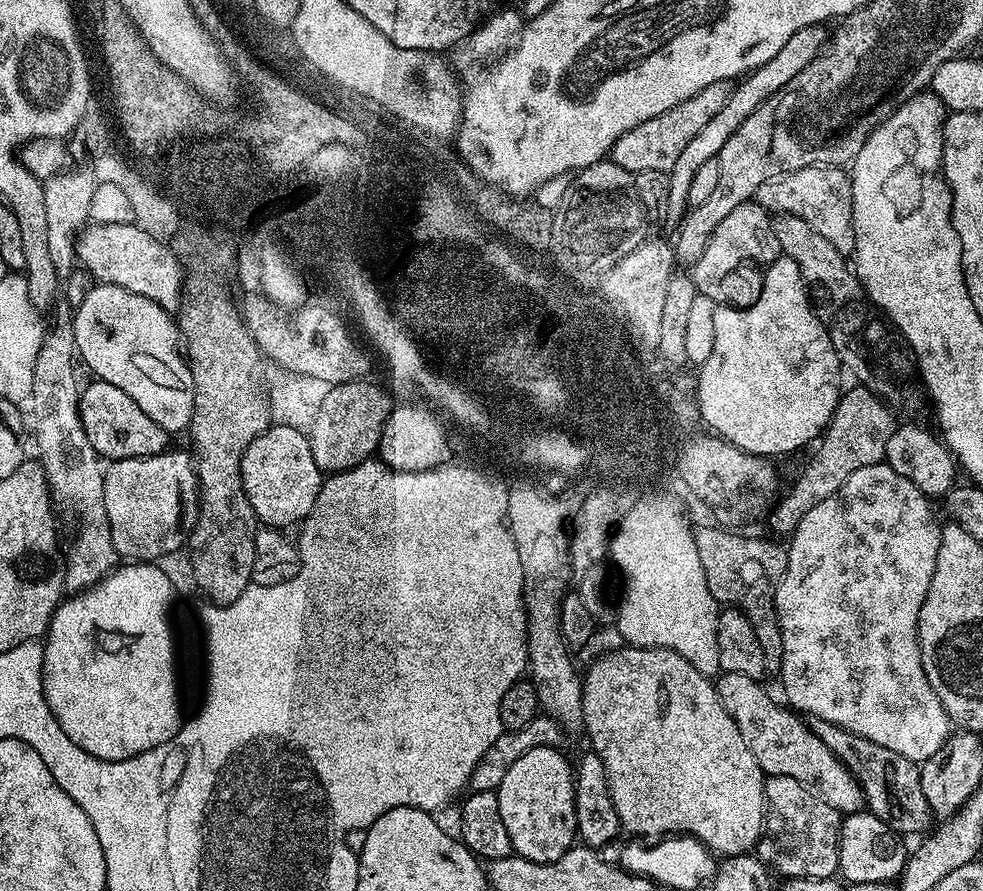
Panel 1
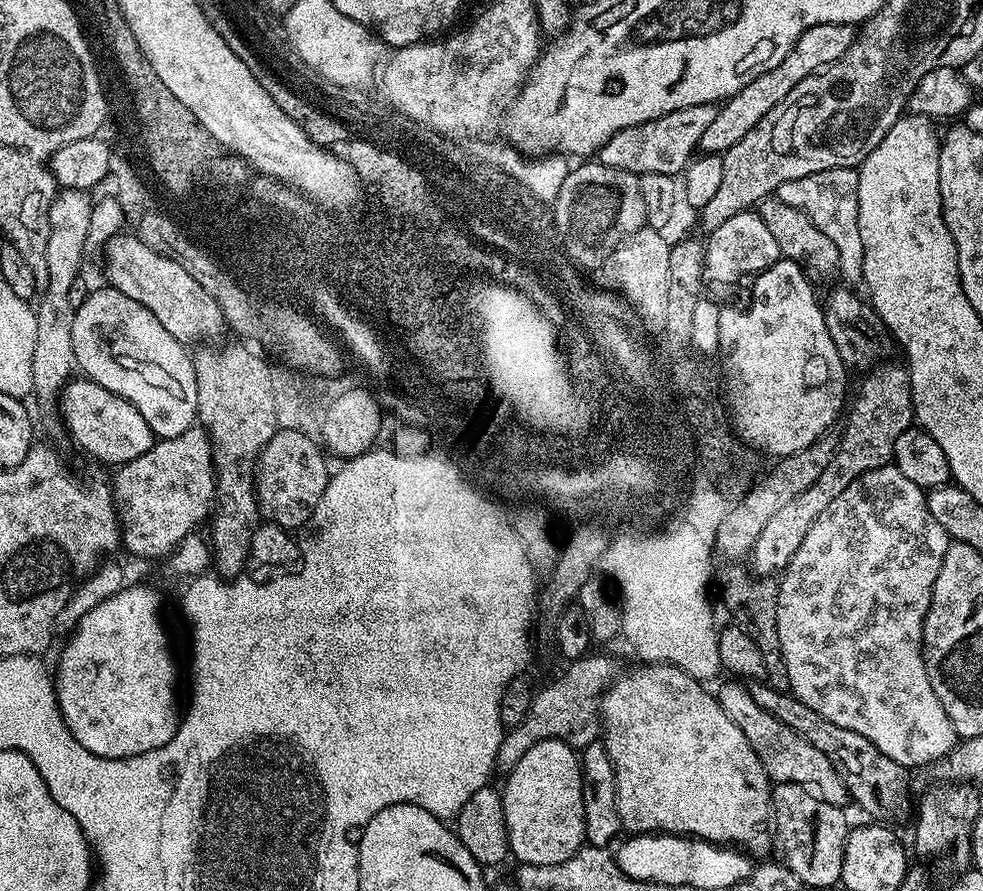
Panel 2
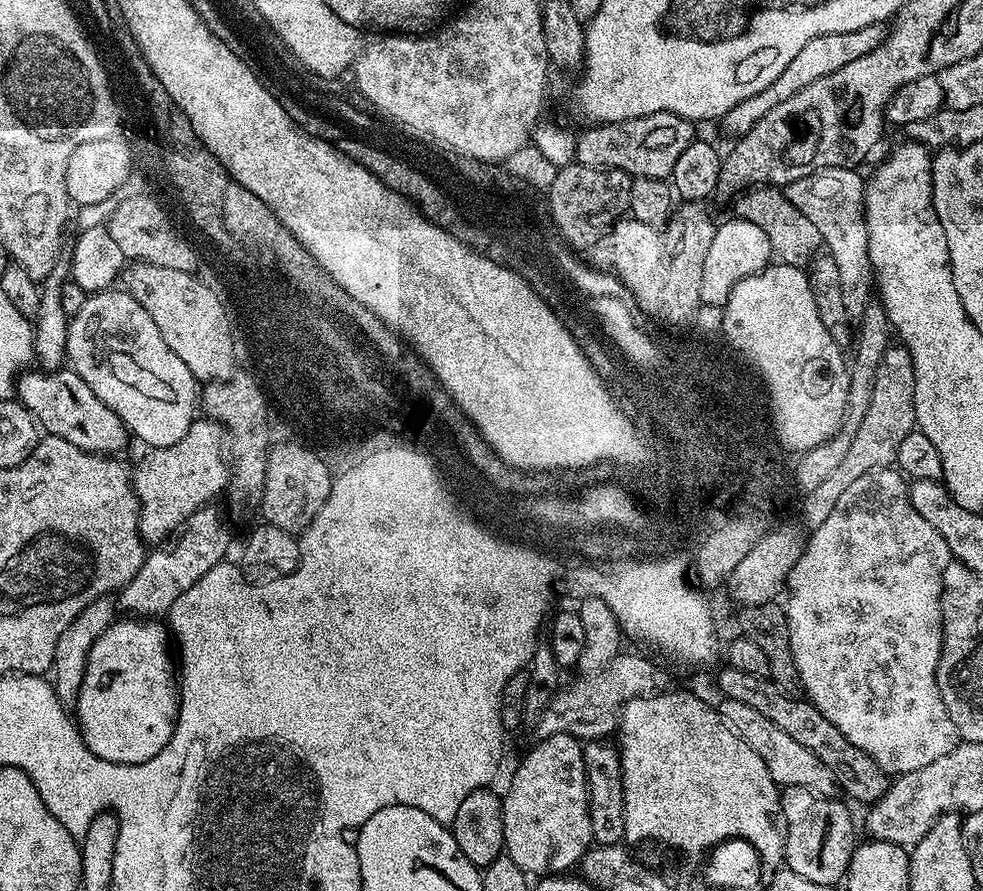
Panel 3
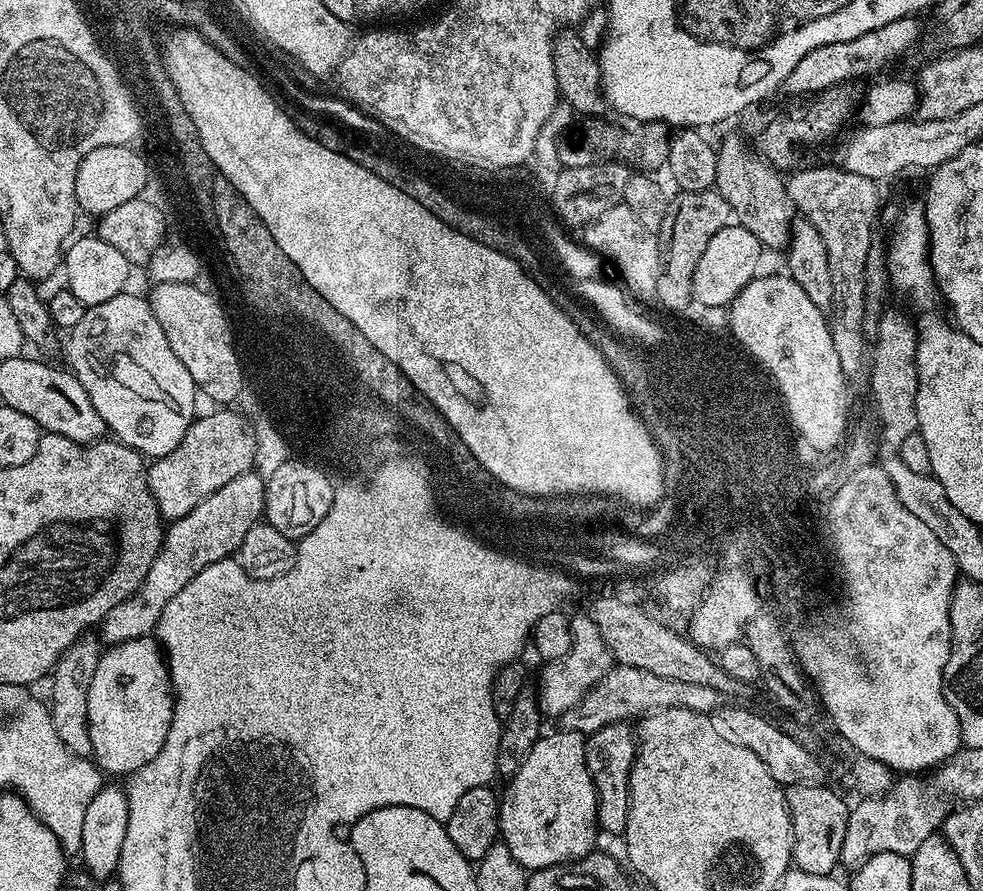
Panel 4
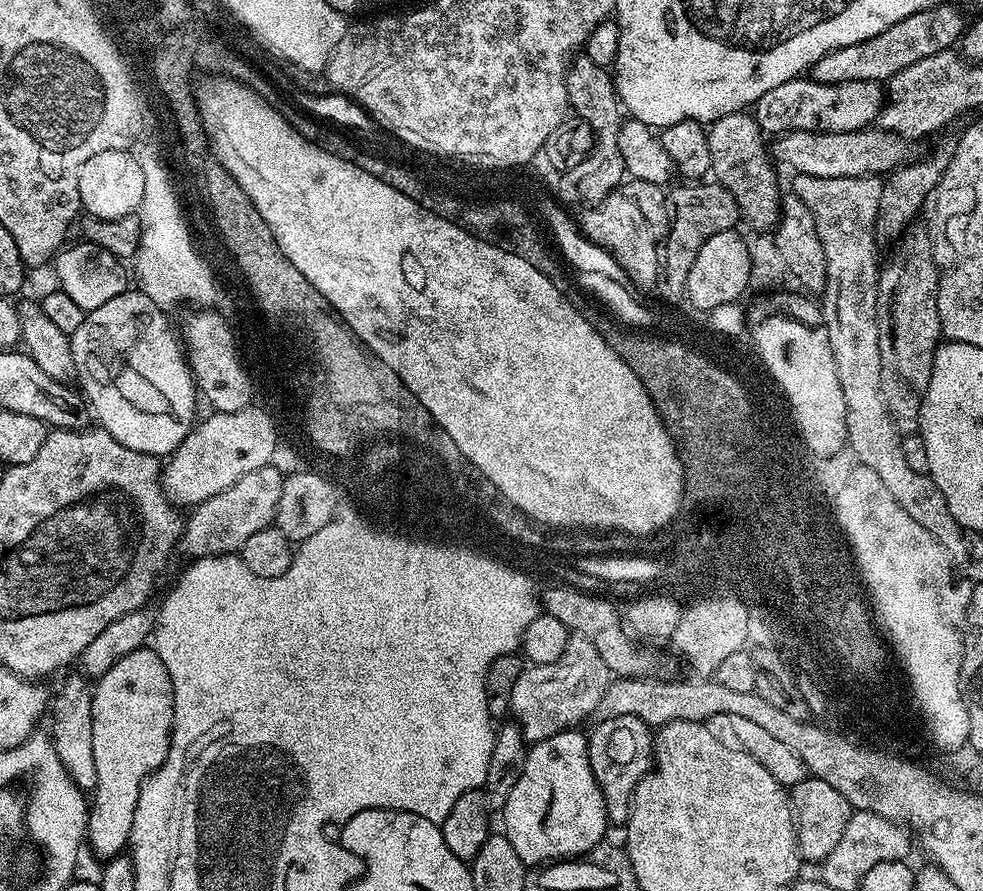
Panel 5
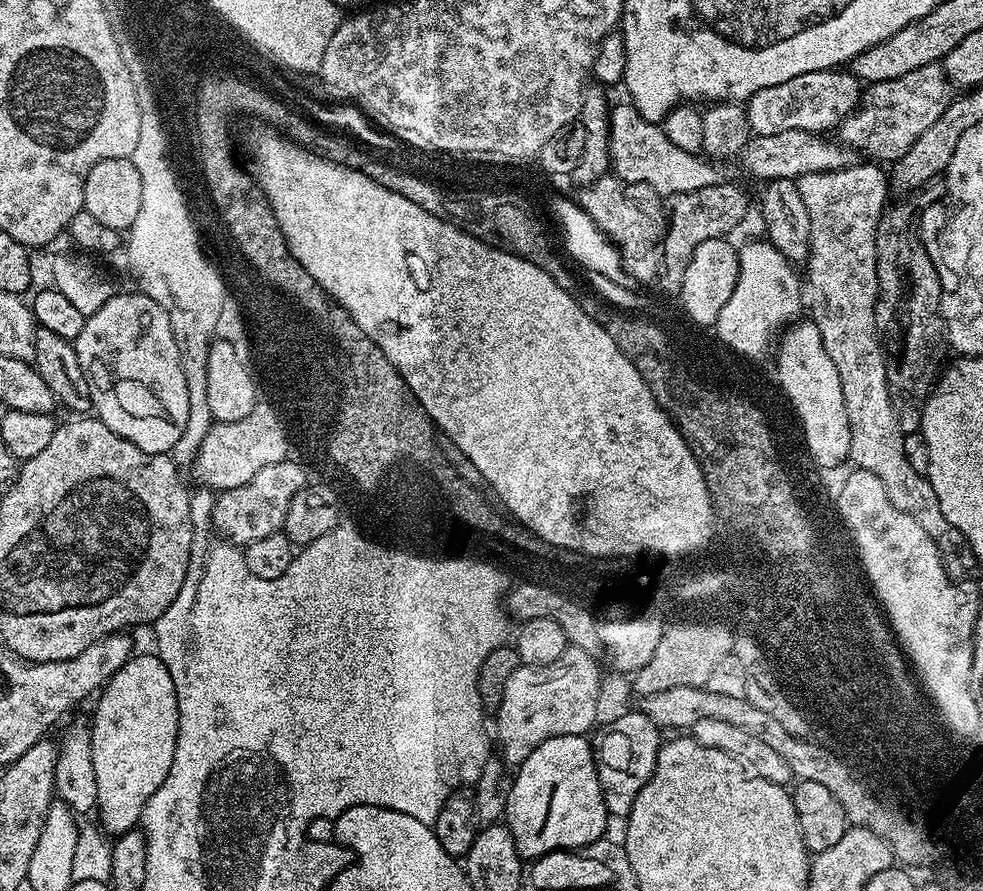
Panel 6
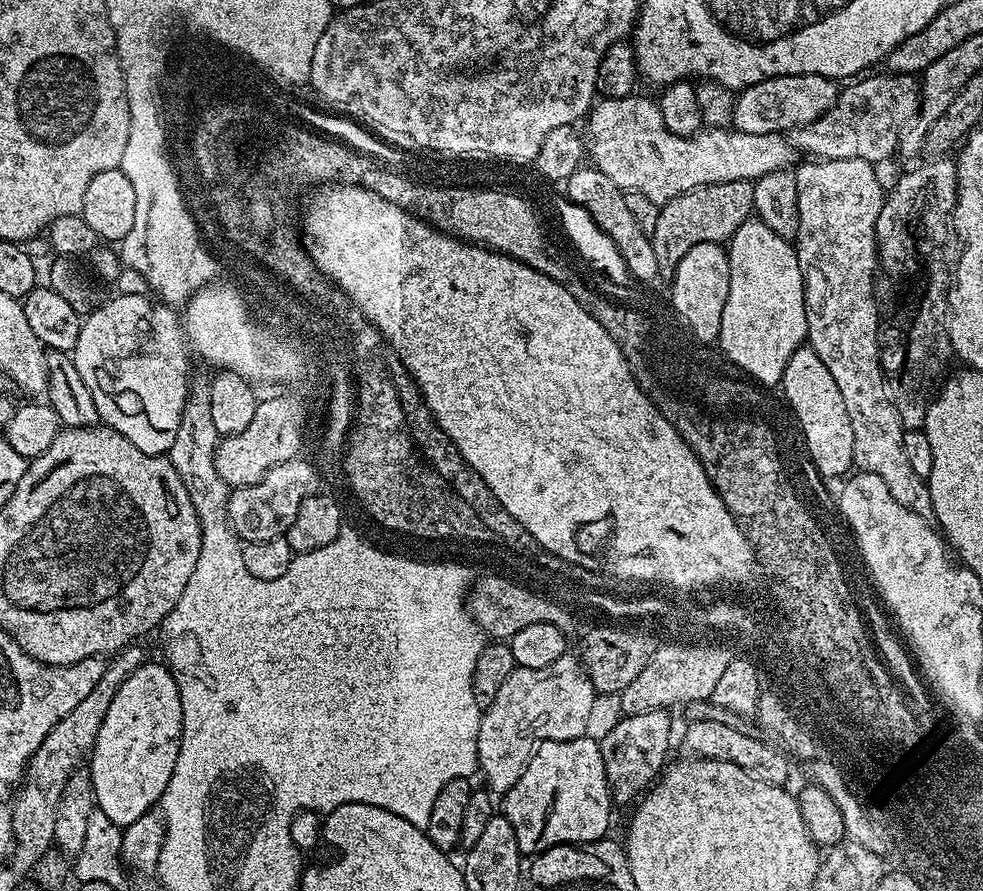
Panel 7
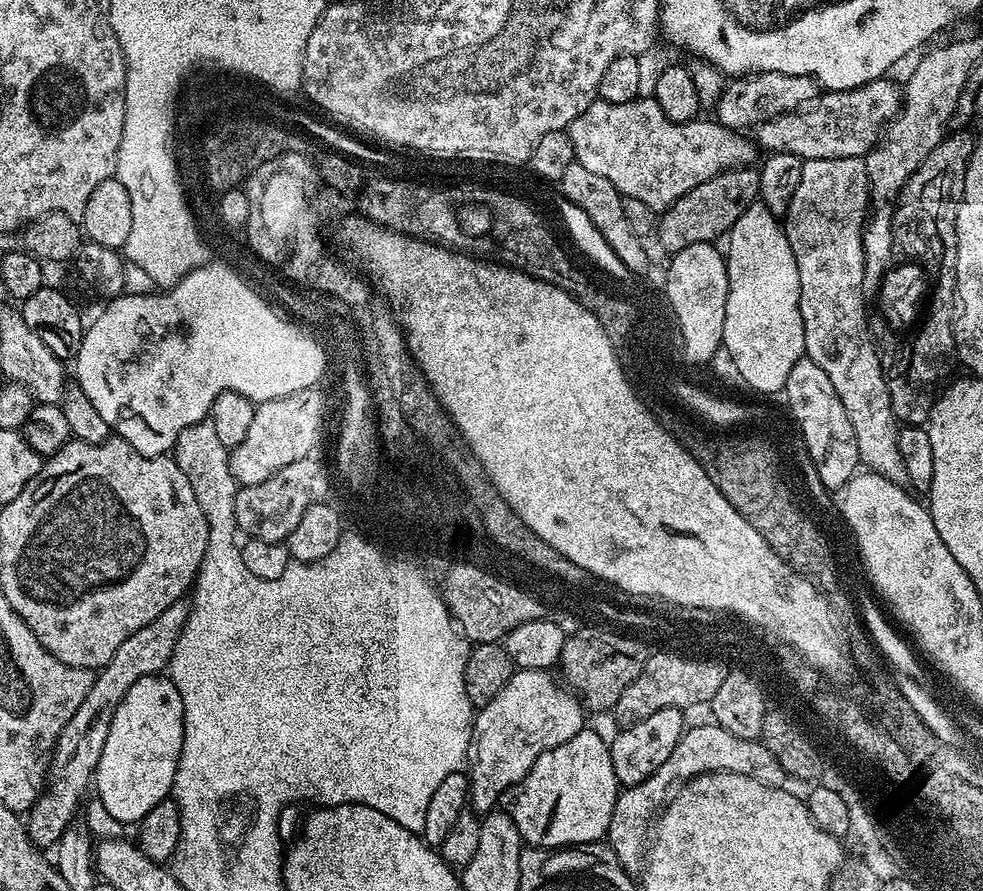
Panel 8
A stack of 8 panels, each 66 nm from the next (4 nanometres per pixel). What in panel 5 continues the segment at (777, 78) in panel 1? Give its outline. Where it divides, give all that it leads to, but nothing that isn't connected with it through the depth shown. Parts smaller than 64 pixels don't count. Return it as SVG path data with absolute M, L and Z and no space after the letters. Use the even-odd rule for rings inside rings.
M948 2L938 7L918 11L901 22L896 22L882 34L854 43L853 46L839 48L828 52L812 67L813 79L823 84L841 84L848 81L886 82L906 66L930 57L931 54L949 51L963 37L967 29L967 21L961 12Z

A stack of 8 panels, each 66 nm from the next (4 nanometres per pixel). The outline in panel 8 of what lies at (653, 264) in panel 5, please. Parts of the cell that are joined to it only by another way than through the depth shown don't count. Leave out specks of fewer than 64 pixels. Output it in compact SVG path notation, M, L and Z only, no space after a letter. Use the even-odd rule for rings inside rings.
M573 162L566 174L562 174L558 188L564 198L581 207L589 215L590 221L601 231L602 237L617 252L618 258L631 273L639 274L647 266L648 252L644 249L645 241L630 230L624 213L624 197L613 184L606 182L606 178L601 178L599 174L590 174L586 166Z

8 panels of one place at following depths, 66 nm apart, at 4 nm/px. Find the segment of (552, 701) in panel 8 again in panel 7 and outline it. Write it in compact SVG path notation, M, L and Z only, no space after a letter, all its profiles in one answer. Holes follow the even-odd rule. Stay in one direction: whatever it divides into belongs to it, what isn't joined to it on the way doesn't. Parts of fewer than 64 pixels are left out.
M566 654L558 658L558 662L550 662L550 666L542 666L542 670L530 670L529 668L512 669L510 678L502 682L494 702L483 709L475 732L478 734L478 765L479 775L484 775L486 788L492 794L503 794L510 791L514 782L522 778L524 765L529 758L536 753L536 748L542 746L542 742L551 740L573 740L585 735L589 731L588 723L592 720L592 711L596 708L598 693L592 687L591 678L584 671L584 667L575 655Z

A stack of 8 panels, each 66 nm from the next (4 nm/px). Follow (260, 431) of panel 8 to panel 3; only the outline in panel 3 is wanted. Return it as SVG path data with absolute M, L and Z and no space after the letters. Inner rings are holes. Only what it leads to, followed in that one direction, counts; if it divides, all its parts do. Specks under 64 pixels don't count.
M196 418L174 446L145 453L136 468L134 464L131 469L132 490L140 499L140 536L156 546L167 541L198 509L211 505L215 501L212 499L227 489L230 464L226 459L226 432L214 420Z

